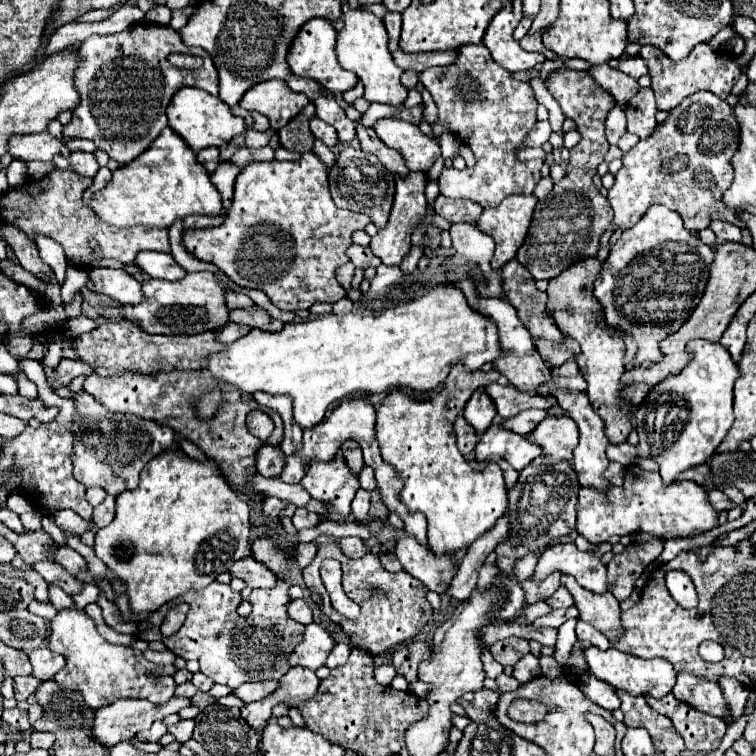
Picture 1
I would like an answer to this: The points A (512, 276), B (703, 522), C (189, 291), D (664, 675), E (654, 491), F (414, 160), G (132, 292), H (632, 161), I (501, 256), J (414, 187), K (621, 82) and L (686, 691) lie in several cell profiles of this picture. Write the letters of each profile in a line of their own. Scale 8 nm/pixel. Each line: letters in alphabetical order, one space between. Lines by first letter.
A
B E
C
D
F
G
H
I
J
K
L

